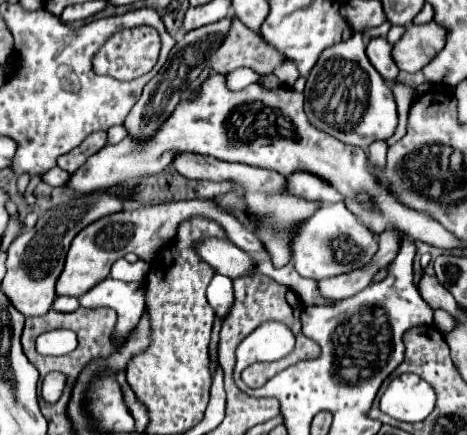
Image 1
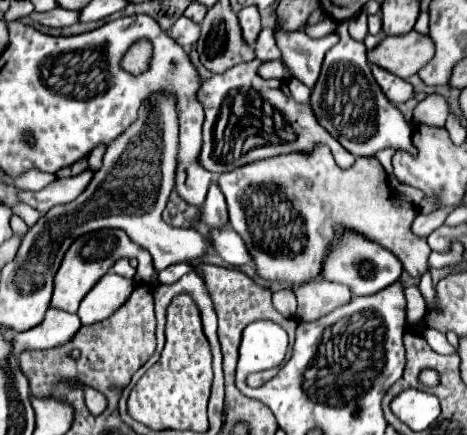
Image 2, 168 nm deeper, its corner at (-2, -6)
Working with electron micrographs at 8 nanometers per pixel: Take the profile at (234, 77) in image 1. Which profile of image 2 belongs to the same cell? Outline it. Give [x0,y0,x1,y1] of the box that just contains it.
[258,60,292,80]

